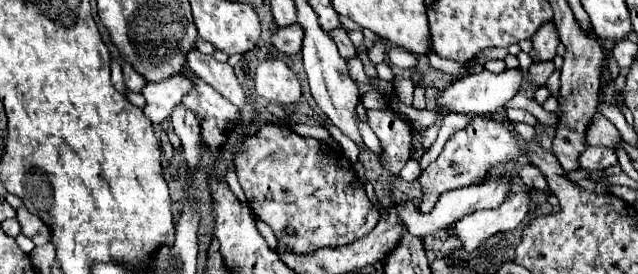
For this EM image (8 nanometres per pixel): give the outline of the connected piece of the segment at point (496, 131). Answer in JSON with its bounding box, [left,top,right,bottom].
[420,118,522,212]

